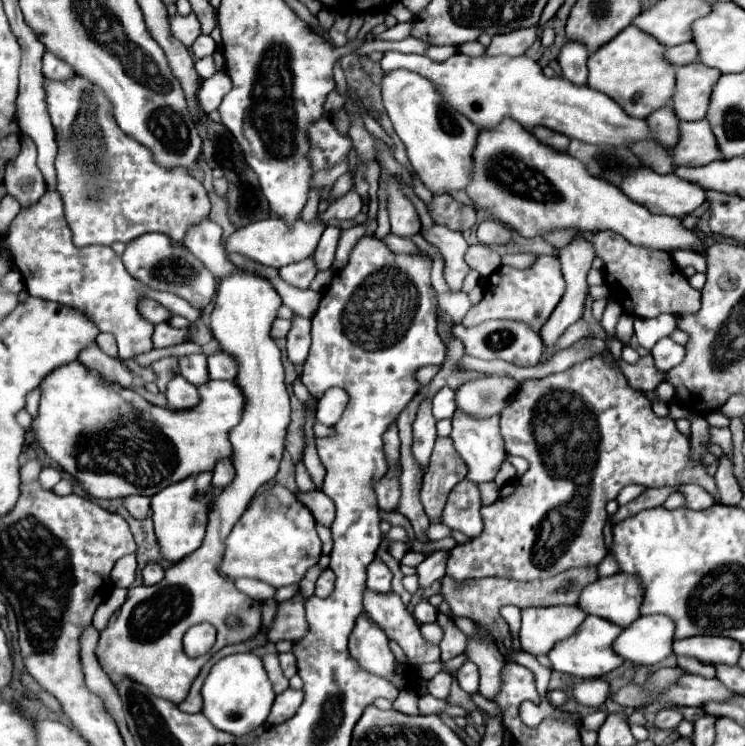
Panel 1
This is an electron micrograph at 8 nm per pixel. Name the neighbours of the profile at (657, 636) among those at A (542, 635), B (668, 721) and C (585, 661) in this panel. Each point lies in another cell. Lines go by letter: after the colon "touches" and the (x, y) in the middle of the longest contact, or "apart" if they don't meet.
A: apart
B: apart
C: touches (613, 650)

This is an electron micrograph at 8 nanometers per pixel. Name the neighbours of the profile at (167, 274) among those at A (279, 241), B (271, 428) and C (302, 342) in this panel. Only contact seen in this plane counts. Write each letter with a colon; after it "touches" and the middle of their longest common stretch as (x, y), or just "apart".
A: apart
B: touches (215, 290)
C: apart

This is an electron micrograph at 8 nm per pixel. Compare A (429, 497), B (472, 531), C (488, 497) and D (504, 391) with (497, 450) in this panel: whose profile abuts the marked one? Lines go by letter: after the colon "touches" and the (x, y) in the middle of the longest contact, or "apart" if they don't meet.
A: touches (459, 456)
B: touches (471, 480)
C: touches (485, 481)
D: touches (474, 417)

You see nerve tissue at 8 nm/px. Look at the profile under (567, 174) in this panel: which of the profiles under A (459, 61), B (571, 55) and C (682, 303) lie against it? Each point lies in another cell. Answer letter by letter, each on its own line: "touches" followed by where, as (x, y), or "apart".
A: touches (508, 118)
B: apart
C: touches (608, 230)

